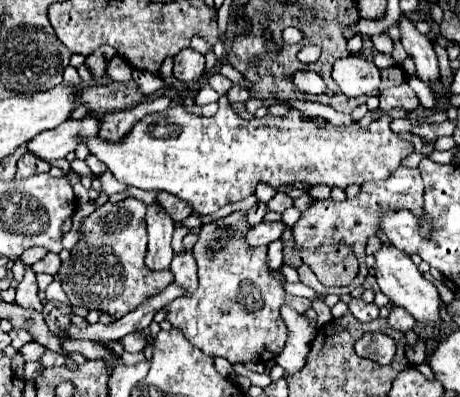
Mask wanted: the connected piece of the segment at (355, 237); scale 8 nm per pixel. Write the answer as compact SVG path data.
M400 166L396 172L392 172L386 180L382 182L370 182L370 184L362 184L360 186L360 192L356 198L346 198L342 202L336 202L332 198L328 200L316 200L308 210L302 212L302 218L298 220L298 224L292 228L292 234L294 234L294 240L300 248L310 248L310 246L320 246L320 244L344 244L344 246L350 246L354 256L358 258L358 264L360 264L360 270L356 274L356 278L346 286L346 288L326 288L318 282L316 274L306 266L302 264L298 268L298 280L304 284L304 286L310 286L312 290L316 290L318 294L322 296L328 296L328 294L348 294L352 292L356 286L360 286L368 274L368 268L366 268L366 254L364 254L364 248L366 248L366 240L378 232L378 224L380 224L380 218L384 212L390 212L390 210L410 210L418 217L421 217L422 222L427 221L427 231L421 231L422 237L431 237L431 220L424 215L424 182L420 178L420 172L418 168L406 168L406 166Z

